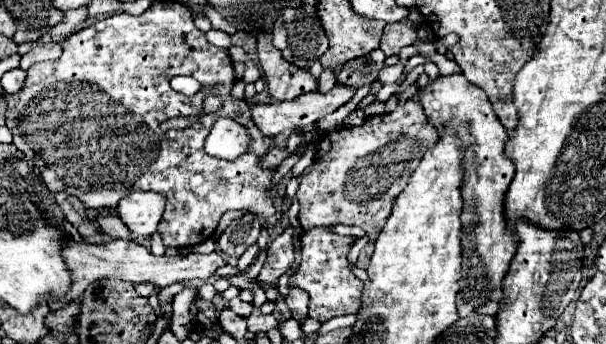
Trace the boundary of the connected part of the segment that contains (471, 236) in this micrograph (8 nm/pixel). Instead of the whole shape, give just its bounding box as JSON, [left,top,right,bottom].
[420,73,516,317]

